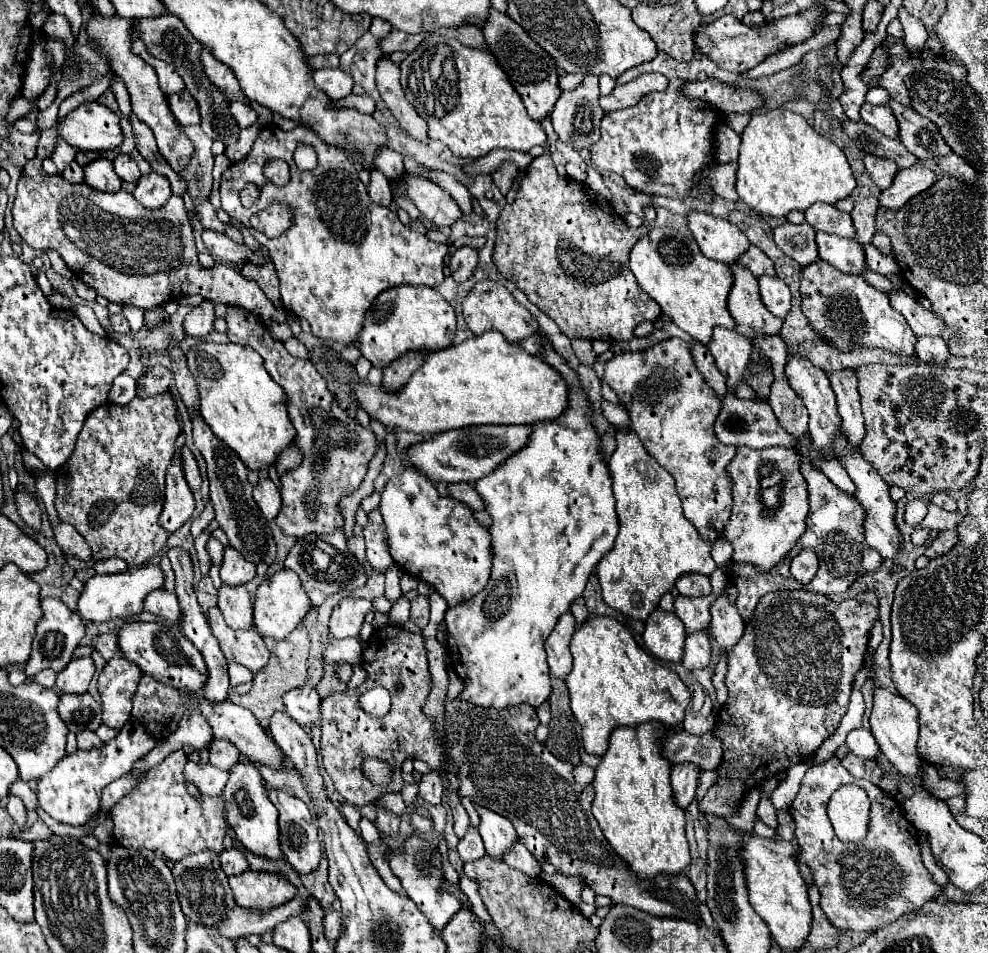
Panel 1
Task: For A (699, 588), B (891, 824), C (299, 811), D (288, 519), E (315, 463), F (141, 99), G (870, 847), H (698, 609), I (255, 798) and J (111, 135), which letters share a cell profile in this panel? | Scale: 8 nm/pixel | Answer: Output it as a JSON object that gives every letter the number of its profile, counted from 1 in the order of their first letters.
{"A":1,"B":2,"C":3,"D":4,"E":4,"F":5,"G":2,"H":6,"I":7,"J":8}

